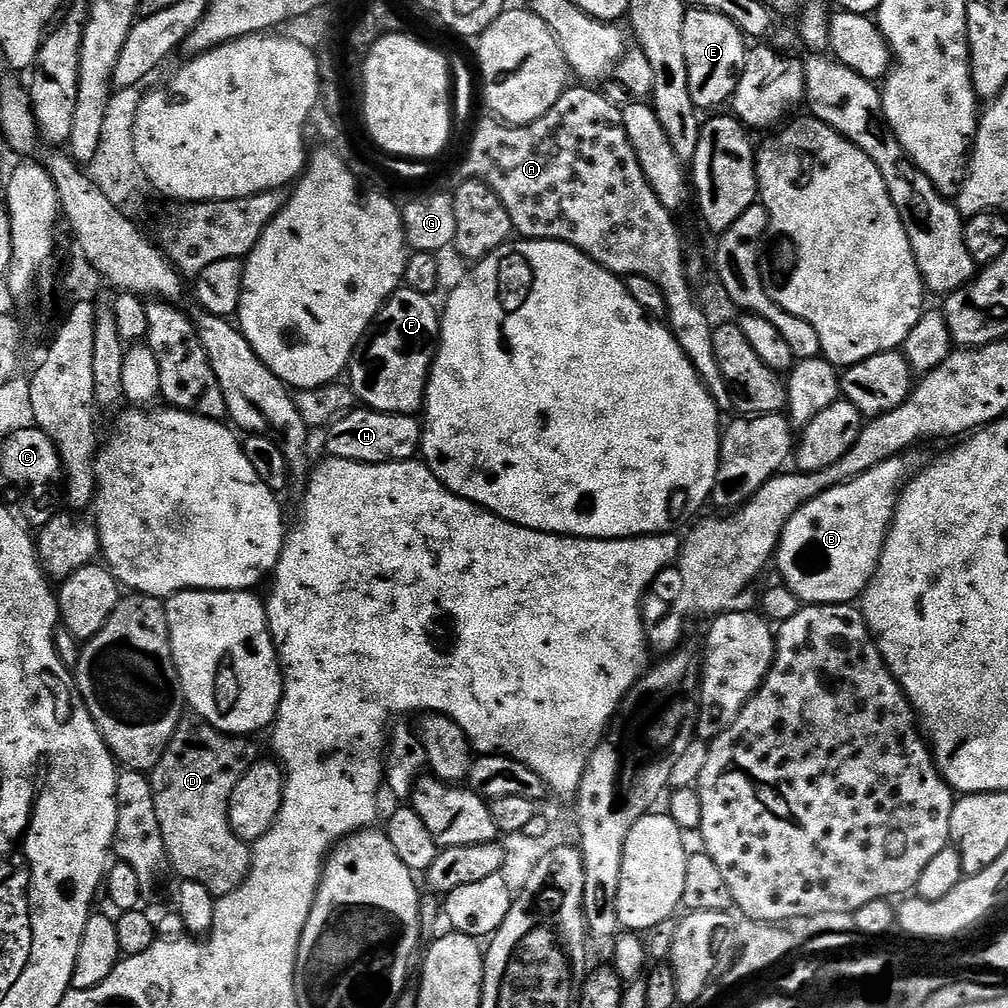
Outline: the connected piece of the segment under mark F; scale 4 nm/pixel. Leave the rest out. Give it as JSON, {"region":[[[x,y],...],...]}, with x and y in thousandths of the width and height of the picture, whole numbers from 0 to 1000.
{"region":[[[398,284],[358,335],[343,366],[343,377],[354,398],[372,409],[413,413],[425,391],[425,372],[437,336],[438,311],[427,304],[426,291]]]}

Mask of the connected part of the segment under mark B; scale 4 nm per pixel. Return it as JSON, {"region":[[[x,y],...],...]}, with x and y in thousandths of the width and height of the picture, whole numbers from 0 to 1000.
{"region":[[[896,451],[883,454],[867,466],[859,466],[851,474],[819,486],[812,494],[800,498],[784,514],[774,531],[774,543],[768,553],[768,563],[774,566],[773,573],[778,582],[788,588],[794,597],[803,599],[845,599],[856,588],[869,569],[869,561],[877,545],[877,536],[885,522],[885,512],[889,509],[891,489],[902,475],[901,460]]]}

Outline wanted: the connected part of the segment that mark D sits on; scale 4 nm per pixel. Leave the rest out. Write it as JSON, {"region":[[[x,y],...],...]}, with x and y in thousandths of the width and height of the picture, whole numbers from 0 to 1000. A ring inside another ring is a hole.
{"region":[[[190,712],[190,715],[188,714],[180,717],[179,723],[172,728],[166,744],[159,750],[157,760],[152,762],[149,767],[151,787],[153,788],[153,808],[157,808],[157,819],[161,819],[161,835],[167,844],[167,857],[169,861],[176,865],[180,874],[191,873],[196,875],[197,878],[204,879],[204,883],[210,889],[217,891],[228,887],[232,883],[236,883],[236,879],[240,879],[240,875],[246,870],[246,864],[250,862],[250,842],[243,834],[234,830],[234,825],[230,822],[230,816],[226,811],[226,797],[232,788],[232,780],[236,780],[236,776],[240,771],[250,763],[251,758],[255,757],[256,750],[254,750],[253,740],[249,738],[251,735],[247,731],[228,730],[225,726],[217,726],[211,718],[203,718],[194,712]]]}

